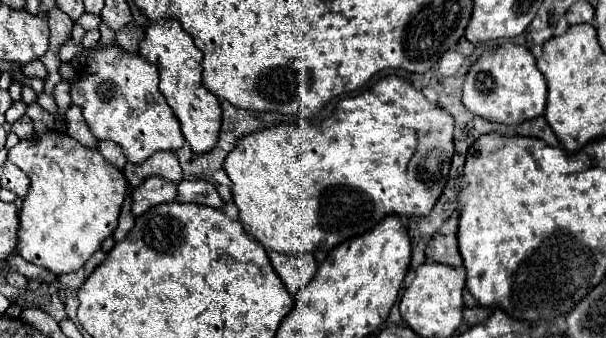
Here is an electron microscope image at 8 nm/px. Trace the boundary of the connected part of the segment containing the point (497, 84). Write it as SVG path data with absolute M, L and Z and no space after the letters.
M505 43L499 49L485 51L467 71L463 83L463 105L483 119L517 125L527 119L539 117L545 111L547 81L537 71L535 57L527 47Z

